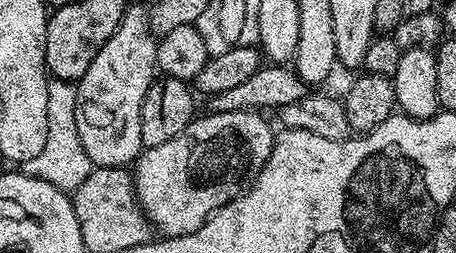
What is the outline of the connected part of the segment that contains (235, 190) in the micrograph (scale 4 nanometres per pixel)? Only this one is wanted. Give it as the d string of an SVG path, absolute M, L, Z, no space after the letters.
M243 109L242 111L226 111L225 113L213 113L211 111L205 113L205 117L200 117L200 115L193 116L192 122L181 133L174 135L174 139L166 139L166 143L158 143L158 147L145 148L134 162L136 197L140 201L140 206L144 208L144 214L148 216L149 221L152 222L159 232L161 229L161 234L164 237L185 237L194 231L198 231L198 227L202 227L202 223L206 223L206 219L210 219L210 215L214 215L223 205L230 204L231 201L235 201L240 196L246 182L249 179L255 178L272 154L274 129L268 126L268 121L264 118L265 114L263 112Z

